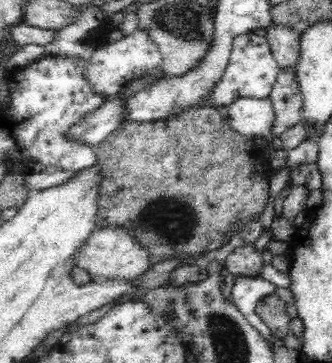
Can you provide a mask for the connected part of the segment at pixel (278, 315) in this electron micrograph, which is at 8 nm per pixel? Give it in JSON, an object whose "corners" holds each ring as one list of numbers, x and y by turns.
{"corners":[[276,293,263,297,256,306,256,313,270,328,272,336,281,339,289,333,290,317,287,314,286,304]]}

